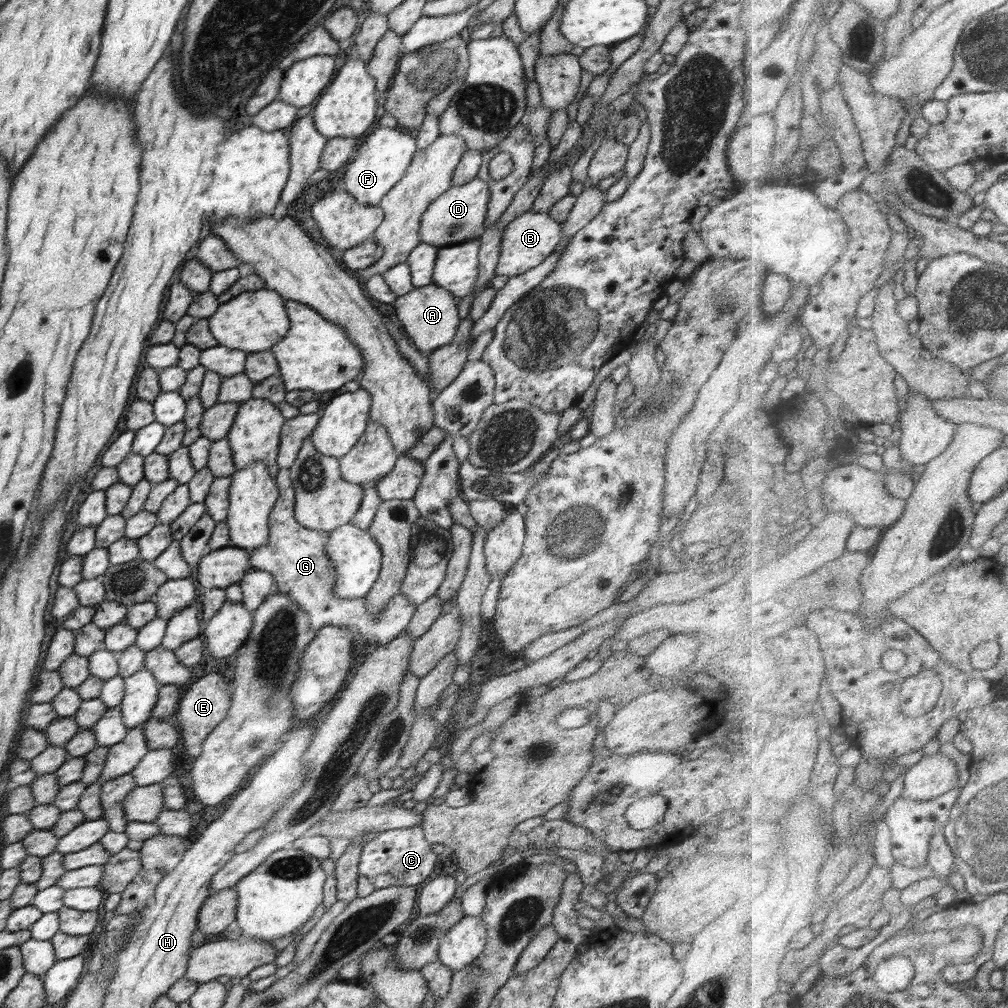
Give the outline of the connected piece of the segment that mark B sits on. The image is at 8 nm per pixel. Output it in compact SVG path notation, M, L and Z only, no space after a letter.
M530 210L518 216L510 224L507 224L502 231L501 249L495 274L510 278L536 268L554 252L554 248L562 240L561 232L561 224L547 213L534 213Z

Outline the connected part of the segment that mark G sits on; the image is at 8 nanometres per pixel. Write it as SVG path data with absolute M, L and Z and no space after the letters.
M280 469L275 480L279 488L279 497L269 514L269 537L264 546L249 551L252 568L272 574L279 592L290 595L290 598L293 598L300 608L308 613L310 628L316 632L324 626L338 626L338 628L360 632L365 639L372 640L377 645L388 644L406 632L417 606L402 593L393 596L384 606L384 611L376 614L368 613L365 599L346 600L335 595L334 567L325 553L329 533L310 530L295 519L293 507L295 492L289 469Z

